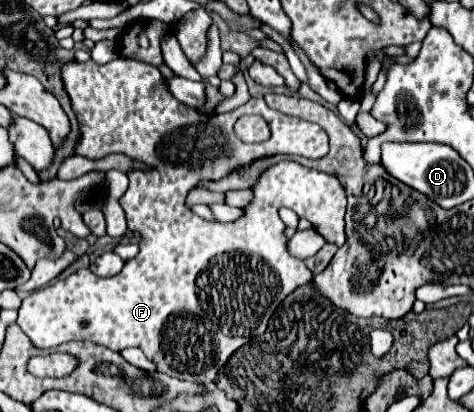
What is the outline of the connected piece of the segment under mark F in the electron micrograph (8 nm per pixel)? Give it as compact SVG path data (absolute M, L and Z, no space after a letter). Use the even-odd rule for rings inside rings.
M118 57L106 65L98 65L94 61L70 61L62 67L62 83L80 123L80 141L74 147L76 155L86 159L104 159L110 153L124 153L126 157L150 167L148 171L130 171L130 187L120 197L128 230L140 234L140 251L134 259L128 259L124 269L114 277L98 277L90 269L78 269L54 285L32 291L22 301L16 323L38 349L52 349L68 341L94 341L114 351L140 347L144 355L156 363L158 371L164 371L170 377L190 383L214 381L222 363L226 363L238 347L248 343L254 335L262 335L262 331L266 331L274 307L278 307L278 303L282 303L294 287L312 281L312 273L304 261L296 259L288 251L288 237L284 235L286 226L278 213L280 207L288 207L298 217L308 219L328 243L342 247L346 241L346 193L332 175L302 167L294 161L282 161L262 173L252 189L254 203L246 207L244 217L234 222L204 221L186 207L186 195L198 187L198 183L218 181L220 177L232 175L262 157L300 155L308 159L322 159L328 153L326 131L322 131L316 123L270 109L263 98L251 98L240 109L226 115L206 117L196 109L178 103L170 91L166 91L160 71L154 65L136 59ZM252 114L262 115L268 121L272 129L270 141L248 145L236 137L234 123L242 115Z

